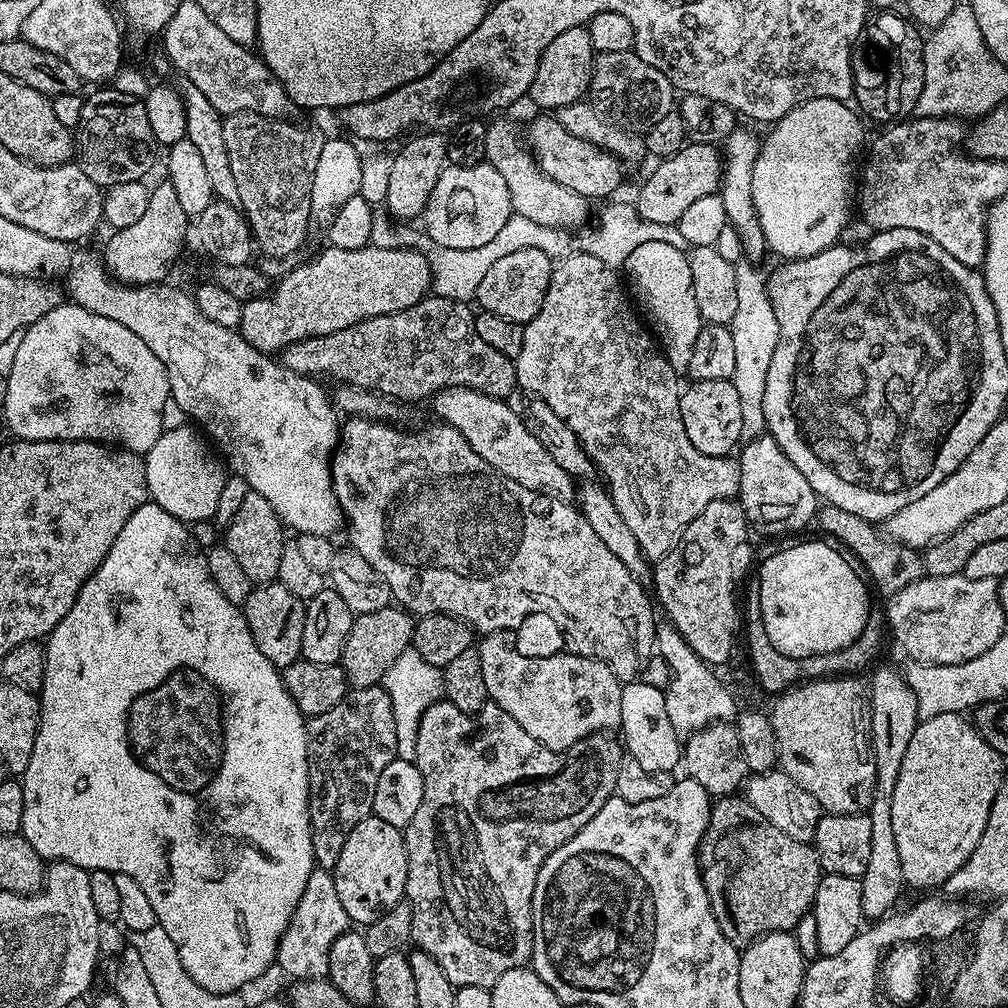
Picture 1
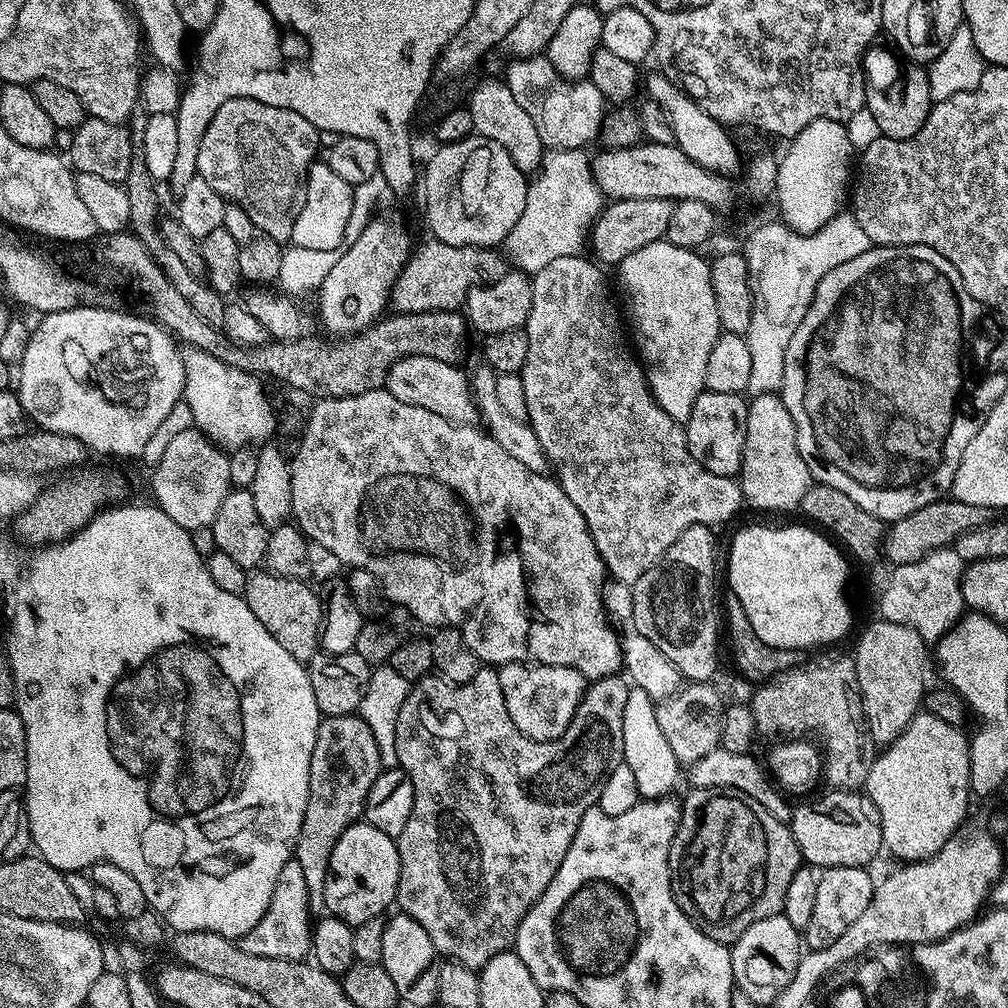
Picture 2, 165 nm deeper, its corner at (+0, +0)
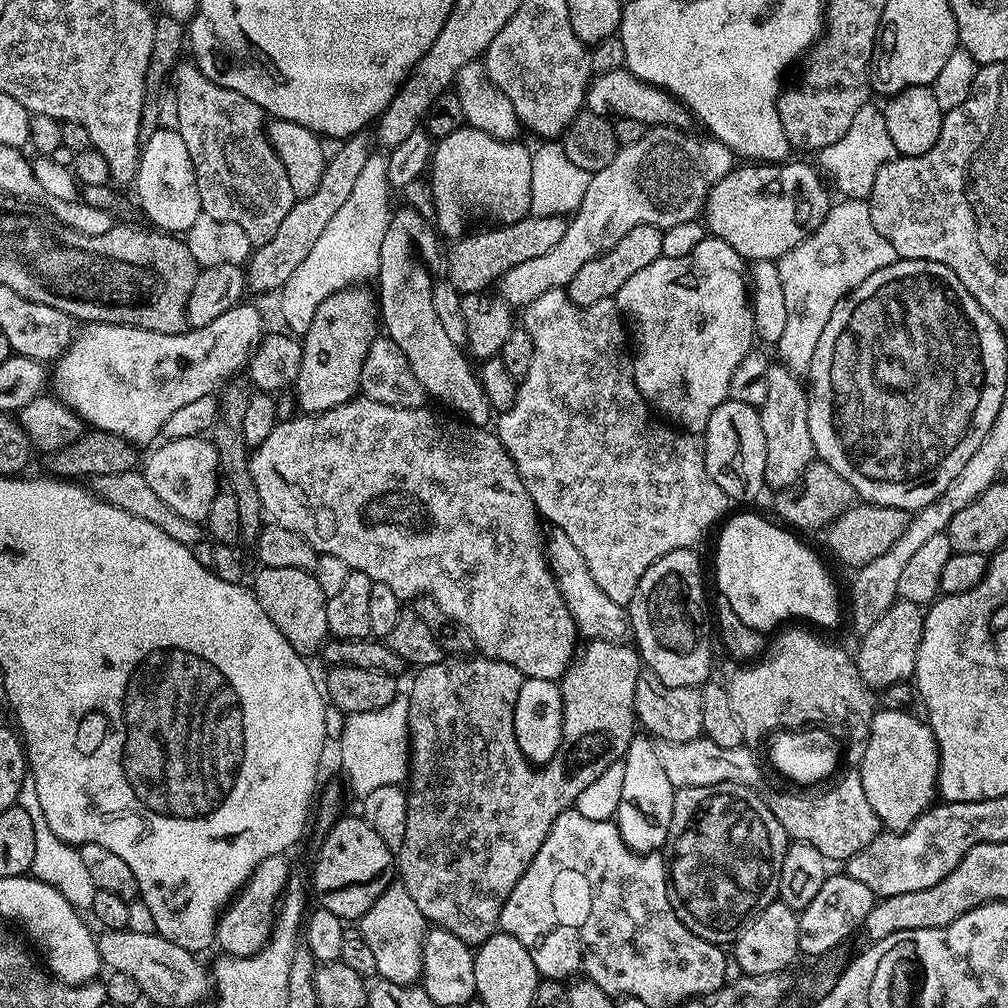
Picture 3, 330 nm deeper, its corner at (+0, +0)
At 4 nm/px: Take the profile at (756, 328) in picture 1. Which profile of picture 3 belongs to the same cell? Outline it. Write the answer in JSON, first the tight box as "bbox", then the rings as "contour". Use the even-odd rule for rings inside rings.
{"bbox":[774,199,897,374],"contour":[[[841,199],[841,204],[833,203],[828,209],[826,218],[818,230],[809,234],[794,250],[776,261],[778,275],[782,277],[782,290],[786,294],[788,303],[788,317],[786,330],[782,338],[774,346],[779,363],[797,374],[806,374],[810,370],[810,362],[814,358],[814,346],[818,346],[818,338],[822,338],[822,330],[826,330],[826,322],[830,322],[830,314],[834,306],[843,300],[849,292],[853,292],[874,270],[882,270],[882,266],[890,266],[897,257],[894,246],[878,234],[874,222],[870,218],[867,199]]]}

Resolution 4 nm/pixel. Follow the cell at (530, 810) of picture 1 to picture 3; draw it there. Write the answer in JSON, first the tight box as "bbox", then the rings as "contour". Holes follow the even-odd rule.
{"bbox":[398,640,642,946],"contour":[[[588,640],[582,651],[573,659],[569,669],[559,681],[562,702],[564,703],[564,725],[562,726],[562,742],[554,754],[554,758],[543,766],[533,766],[529,763],[522,750],[518,747],[517,738],[514,737],[514,703],[518,700],[521,682],[524,679],[516,667],[501,660],[490,659],[485,656],[448,656],[437,663],[425,664],[408,690],[410,702],[410,718],[408,719],[410,743],[410,771],[406,777],[406,791],[408,794],[408,817],[406,818],[406,838],[402,838],[402,846],[398,850],[398,880],[414,898],[418,910],[422,910],[425,921],[437,928],[450,930],[450,934],[462,938],[462,942],[479,946],[485,944],[497,931],[500,922],[500,911],[504,899],[518,886],[518,878],[526,874],[530,862],[534,862],[534,854],[542,850],[542,842],[550,834],[552,824],[563,812],[569,811],[575,805],[578,794],[598,778],[606,766],[623,761],[626,750],[630,746],[633,736],[638,732],[636,708],[634,707],[634,690],[638,678],[642,674],[642,661],[639,652],[628,642],[615,640]]]}

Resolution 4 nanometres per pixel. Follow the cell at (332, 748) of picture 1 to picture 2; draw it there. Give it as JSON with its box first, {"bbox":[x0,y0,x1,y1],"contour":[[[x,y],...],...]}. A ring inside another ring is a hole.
{"bbox":[294,715,381,914],"contour":[[[360,715],[325,716],[321,719],[314,742],[314,754],[310,758],[306,814],[302,818],[294,853],[294,859],[298,866],[302,866],[302,875],[306,878],[308,907],[313,913],[320,914],[325,911],[324,895],[330,854],[334,854],[338,838],[342,838],[350,825],[363,817],[370,786],[374,786],[381,771],[378,742],[374,742],[370,726],[366,726]]]}

